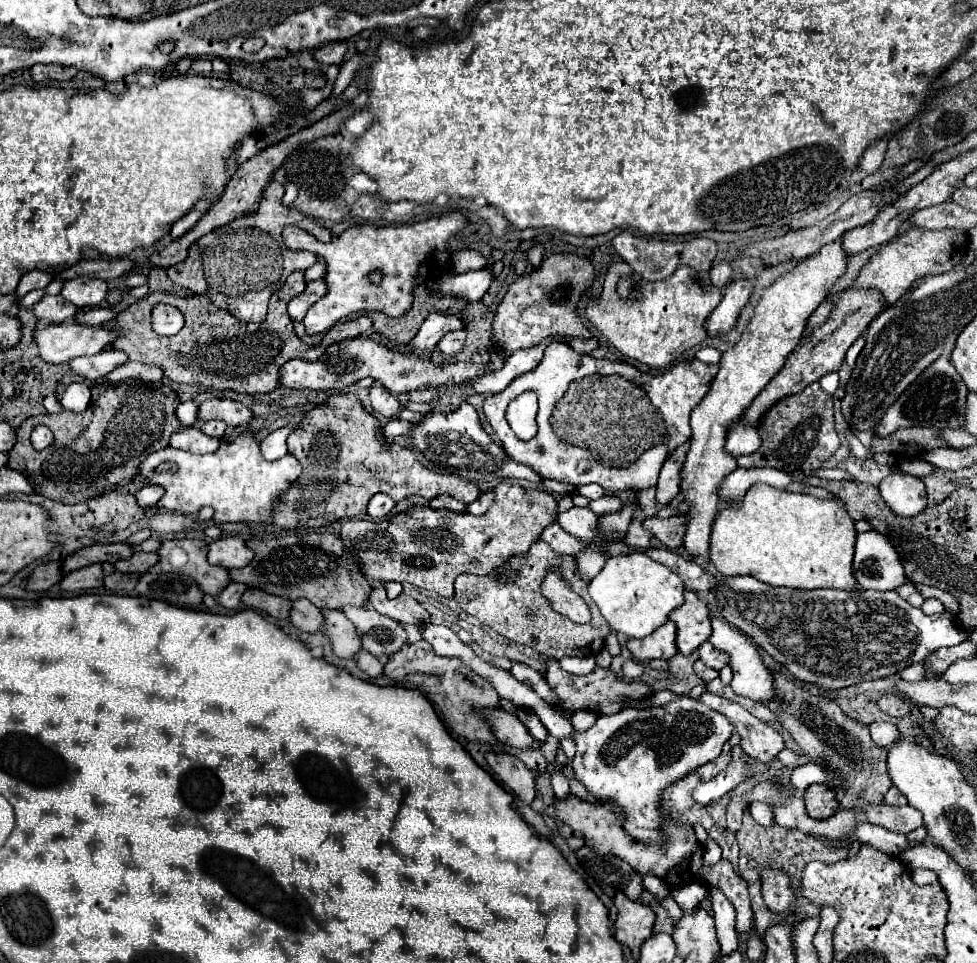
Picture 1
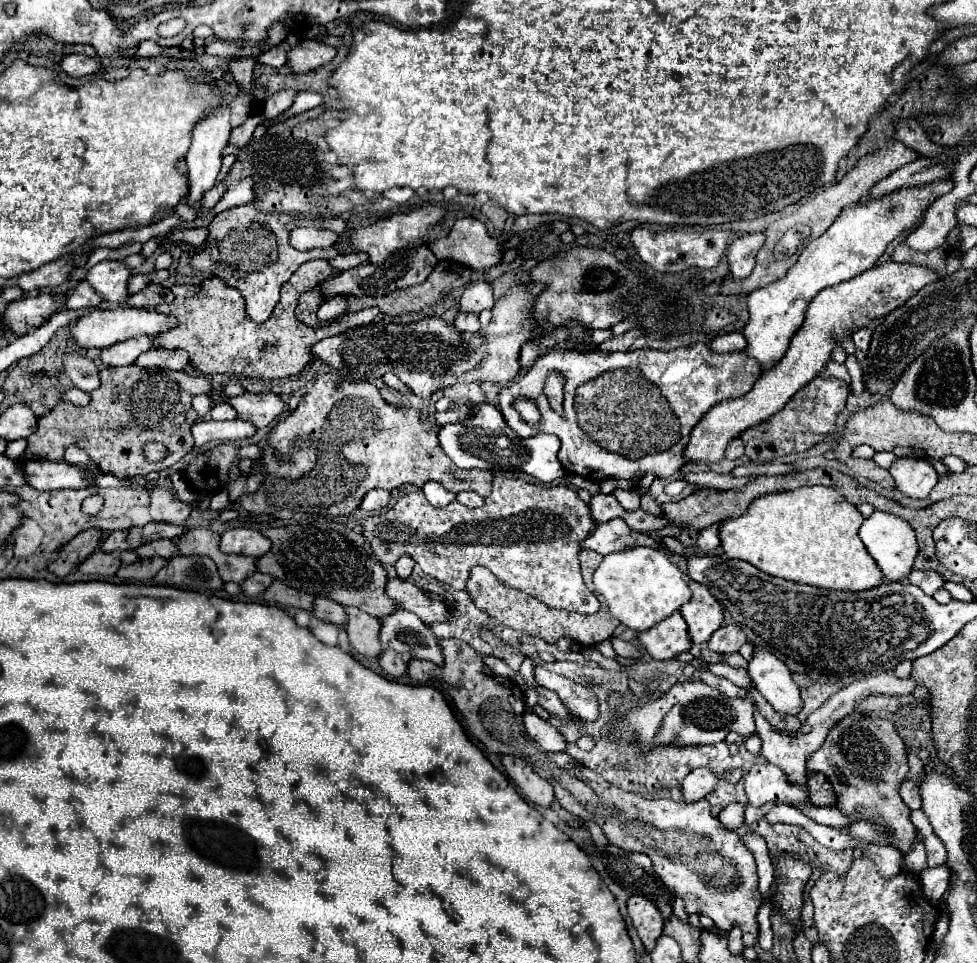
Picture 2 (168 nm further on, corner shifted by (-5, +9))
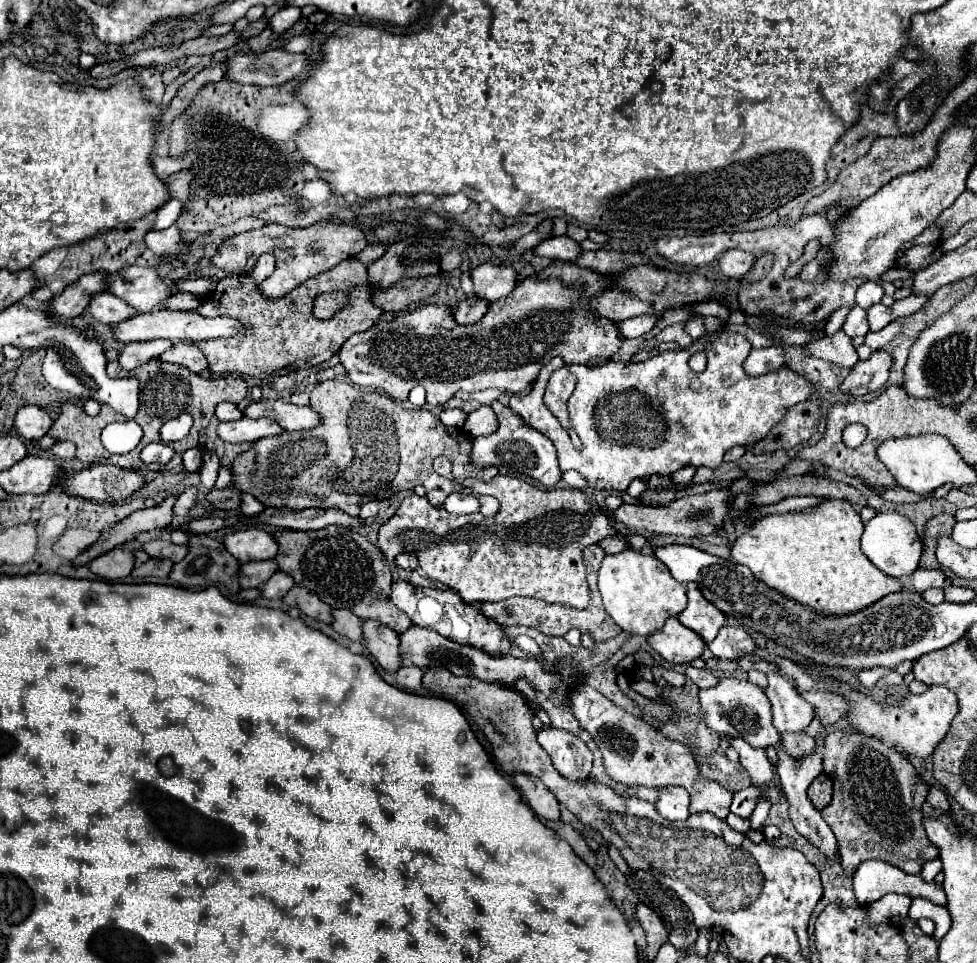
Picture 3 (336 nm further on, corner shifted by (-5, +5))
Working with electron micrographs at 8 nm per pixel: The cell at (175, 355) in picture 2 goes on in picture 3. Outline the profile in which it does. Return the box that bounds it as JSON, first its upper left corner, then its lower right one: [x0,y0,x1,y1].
[158,342,208,372]

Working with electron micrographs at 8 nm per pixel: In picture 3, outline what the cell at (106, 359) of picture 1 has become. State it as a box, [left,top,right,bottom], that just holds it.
[118,340,172,370]

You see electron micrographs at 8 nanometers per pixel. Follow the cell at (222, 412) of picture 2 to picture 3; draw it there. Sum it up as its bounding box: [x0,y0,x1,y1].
[216,402,242,422]

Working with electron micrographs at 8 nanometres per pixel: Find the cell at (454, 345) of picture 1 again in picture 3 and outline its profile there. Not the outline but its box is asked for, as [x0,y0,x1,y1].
[454,298,488,326]

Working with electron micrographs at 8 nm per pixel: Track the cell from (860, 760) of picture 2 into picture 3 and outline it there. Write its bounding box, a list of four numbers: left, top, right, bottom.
[822,730,938,876]

